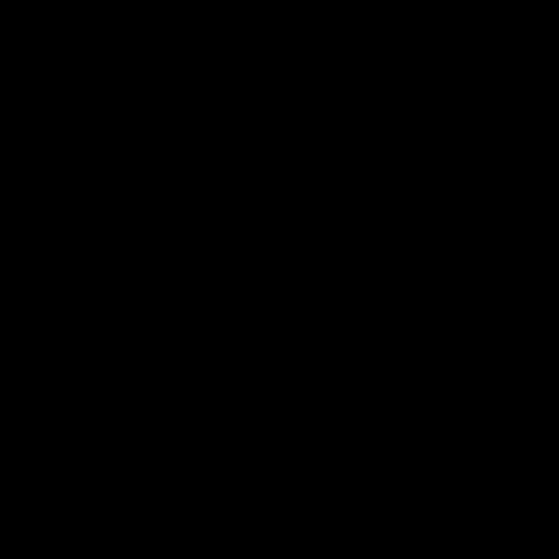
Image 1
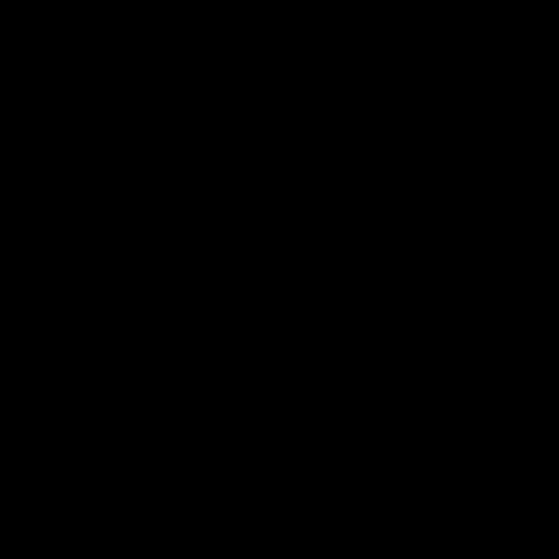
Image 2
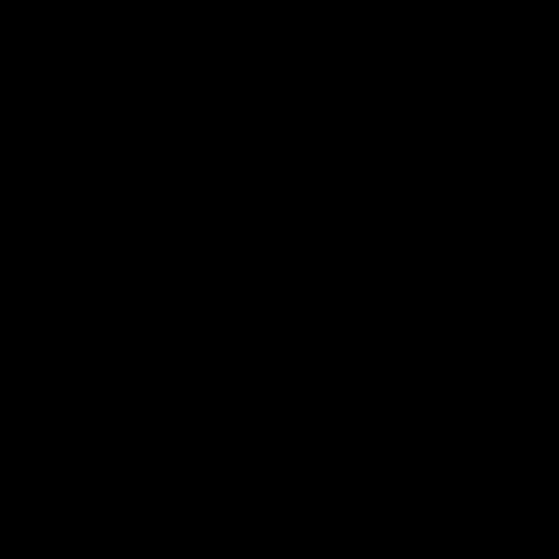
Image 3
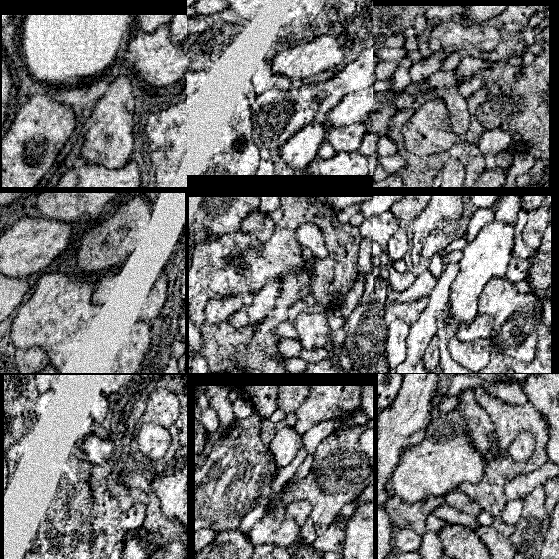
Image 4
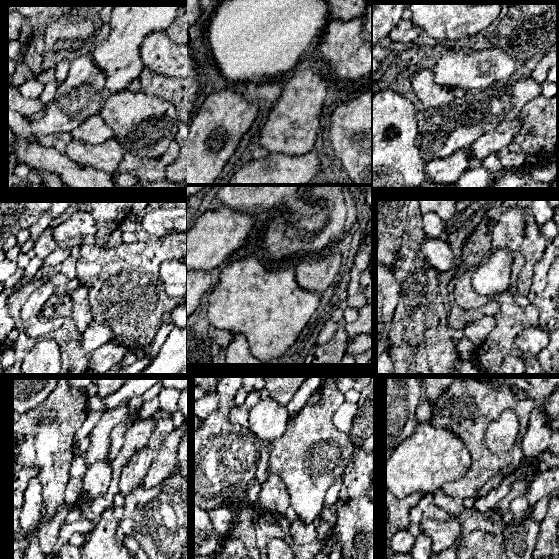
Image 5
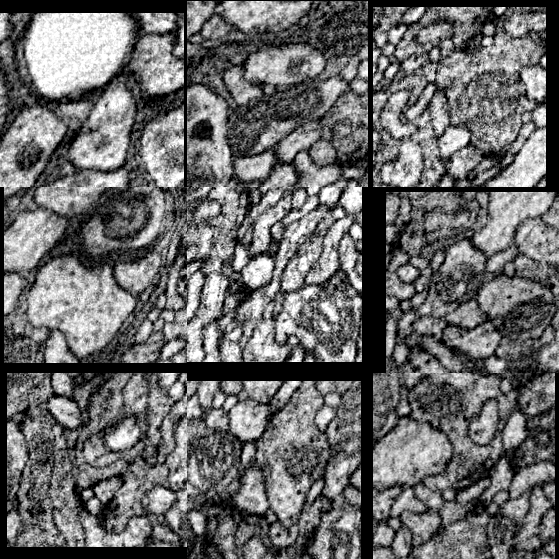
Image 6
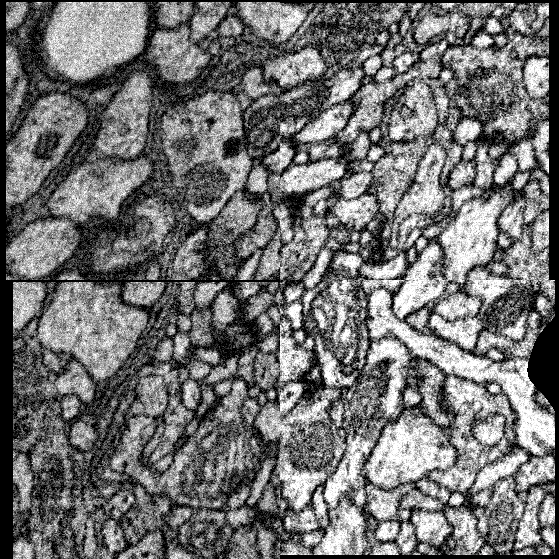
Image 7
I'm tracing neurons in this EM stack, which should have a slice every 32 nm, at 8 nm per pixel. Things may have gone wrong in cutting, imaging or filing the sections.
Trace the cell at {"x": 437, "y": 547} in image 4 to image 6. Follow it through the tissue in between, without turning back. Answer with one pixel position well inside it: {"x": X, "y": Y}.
{"x": 402, "y": 546}

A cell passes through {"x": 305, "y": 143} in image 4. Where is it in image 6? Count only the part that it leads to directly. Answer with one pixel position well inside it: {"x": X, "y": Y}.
{"x": 258, "y": 169}

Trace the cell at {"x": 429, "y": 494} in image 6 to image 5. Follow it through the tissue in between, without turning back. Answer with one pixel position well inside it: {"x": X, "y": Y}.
{"x": 455, "y": 506}

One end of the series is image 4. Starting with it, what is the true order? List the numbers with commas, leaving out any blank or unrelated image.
4, 7, 5, 6

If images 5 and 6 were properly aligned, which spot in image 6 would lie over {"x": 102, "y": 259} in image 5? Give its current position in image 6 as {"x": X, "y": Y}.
{"x": 462, "y": 62}

